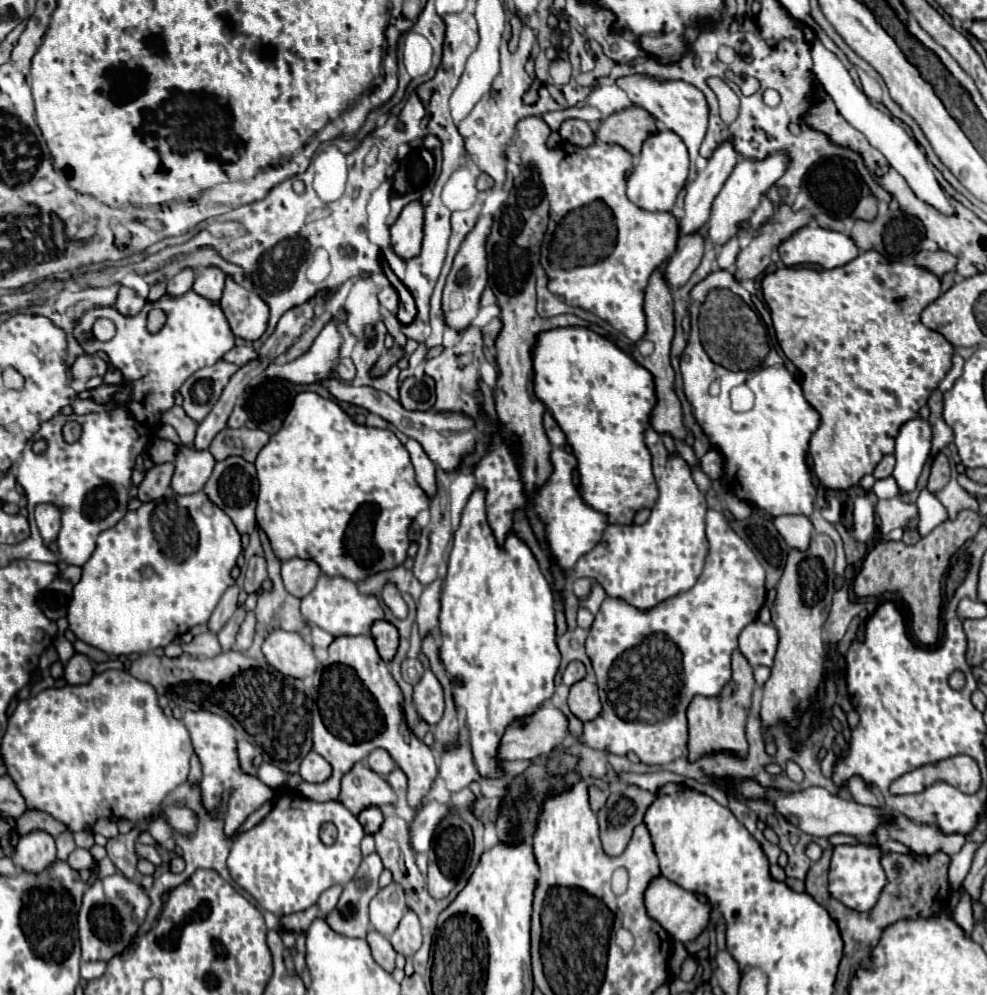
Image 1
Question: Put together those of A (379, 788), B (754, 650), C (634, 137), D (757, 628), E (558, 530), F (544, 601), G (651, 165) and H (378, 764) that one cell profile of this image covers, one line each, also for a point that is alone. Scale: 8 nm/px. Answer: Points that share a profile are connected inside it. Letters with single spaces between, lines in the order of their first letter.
A
B D
C
E
F
G
H

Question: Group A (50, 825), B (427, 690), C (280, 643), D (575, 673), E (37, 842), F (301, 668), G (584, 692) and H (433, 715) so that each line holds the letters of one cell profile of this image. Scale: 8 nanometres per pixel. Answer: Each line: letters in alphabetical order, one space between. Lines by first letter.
A
B H
C F
D
E
G

